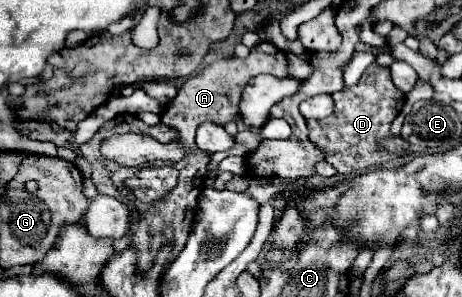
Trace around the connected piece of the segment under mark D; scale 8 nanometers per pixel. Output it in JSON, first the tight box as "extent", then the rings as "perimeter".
{"extent":[309,64,415,174],"perimeter":[[[371,64],[357,86],[339,90],[333,94],[335,112],[325,120],[309,122],[309,140],[325,152],[325,160],[339,172],[339,174],[363,174],[369,168],[381,166],[385,162],[399,162],[407,156],[415,156],[409,142],[401,136],[391,134],[391,122],[401,112],[405,104],[405,94],[397,90],[391,82],[389,68],[381,68]]]}

